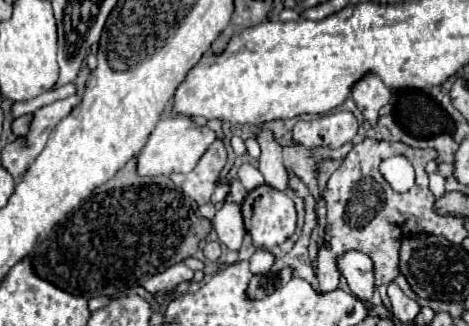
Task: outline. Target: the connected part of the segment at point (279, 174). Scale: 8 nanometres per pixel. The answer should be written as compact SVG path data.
M269 130L259 132L259 146L261 146L261 158L259 158L259 170L265 178L265 184L271 188L285 192L289 188L289 176L287 168L283 164L281 146L275 142L273 134Z

